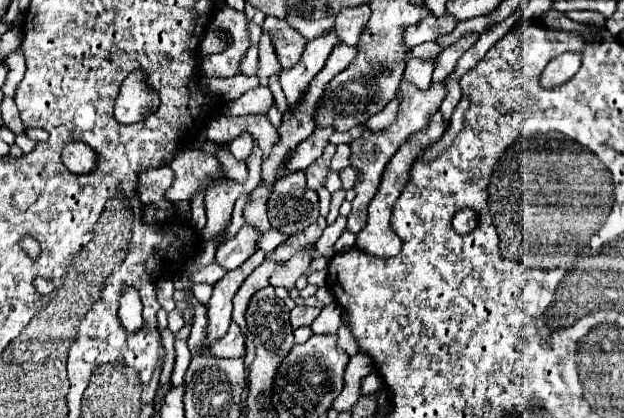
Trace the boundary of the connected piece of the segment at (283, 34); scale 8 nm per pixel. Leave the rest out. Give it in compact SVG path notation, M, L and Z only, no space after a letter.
M266 18L262 24L262 30L270 34L272 46L276 50L276 56L278 56L282 68L290 68L300 60L304 42L308 42L308 40L304 40L298 32L292 32L292 28L288 28L288 24L284 24L284 20Z

